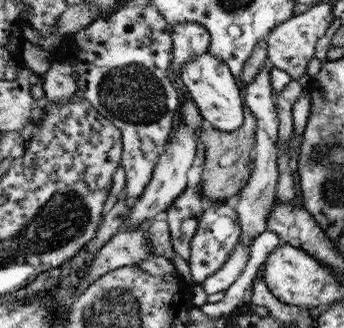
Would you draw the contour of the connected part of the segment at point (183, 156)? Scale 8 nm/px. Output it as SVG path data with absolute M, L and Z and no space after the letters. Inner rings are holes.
M188 99L186 102L181 103L180 107L180 124L184 125L186 129L180 128L173 137L169 136L170 146L164 153L160 156L159 163L156 164L154 174L152 175L152 181L145 188L144 193L135 201L131 207L130 216L126 218L126 222L124 222L124 228L119 229L119 232L122 230L129 230L130 228L138 228L144 227L144 225L150 225L152 221L156 219L163 218L163 215L166 213L166 209L174 203L174 199L184 191L187 187L187 173L188 169L192 167L192 161L194 161L194 156L196 153L196 139L199 137L199 129L203 127L205 123L205 119L202 117L200 113L199 107L197 103L193 99Z

